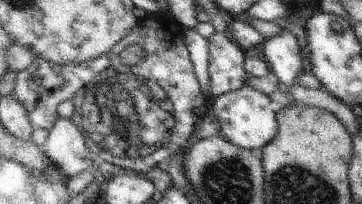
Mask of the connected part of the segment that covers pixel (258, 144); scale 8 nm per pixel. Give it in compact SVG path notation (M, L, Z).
M247 85L241 90L233 90L218 96L212 105L211 112L221 123L221 136L227 142L257 152L265 148L275 138L278 131L276 112L271 109L271 102L269 95Z

